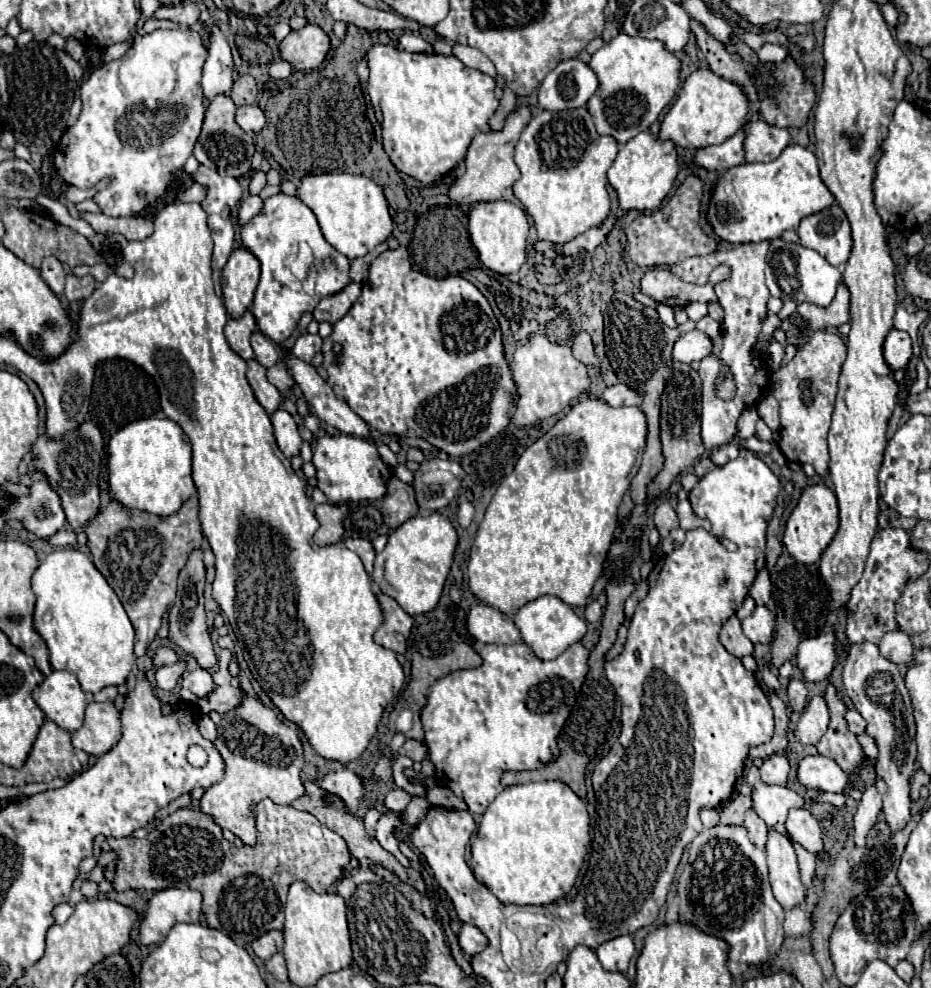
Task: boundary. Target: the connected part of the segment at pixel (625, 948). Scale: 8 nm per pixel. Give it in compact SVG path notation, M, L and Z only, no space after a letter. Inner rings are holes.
M618 936L612 940L606 940L596 948L598 960L606 970L626 972L628 962L634 956L634 942L630 936Z

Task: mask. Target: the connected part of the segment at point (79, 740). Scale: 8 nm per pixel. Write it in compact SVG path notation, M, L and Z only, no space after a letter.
M90 702L82 728L72 732L72 744L86 754L102 756L118 744L120 734L120 716L114 704Z

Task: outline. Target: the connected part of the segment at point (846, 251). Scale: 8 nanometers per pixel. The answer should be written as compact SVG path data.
M838 204L804 218L798 226L800 244L816 250L832 266L846 264L852 250L850 222Z

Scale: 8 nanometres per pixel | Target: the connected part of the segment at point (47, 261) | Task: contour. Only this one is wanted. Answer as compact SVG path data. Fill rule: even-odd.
M48 256L42 260L42 266L40 266L40 276L44 278L44 282L56 292L56 294L62 294L64 292L64 270L62 270L62 264L54 258L54 256Z

